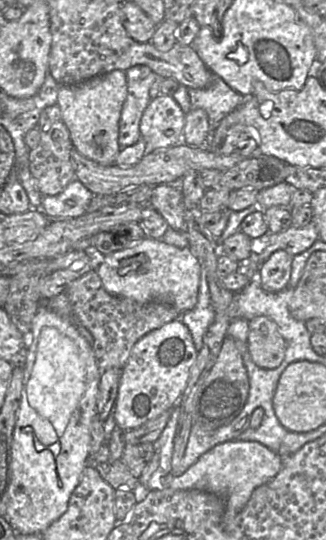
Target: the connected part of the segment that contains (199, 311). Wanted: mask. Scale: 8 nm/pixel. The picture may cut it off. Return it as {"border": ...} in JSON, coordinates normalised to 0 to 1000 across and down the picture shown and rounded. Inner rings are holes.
{"border":[[[620,496],[598,569],[555,581],[552,593],[583,613],[598,648],[610,652],[623,641],[623,624],[660,593],[660,576],[647,563],[632,502]]]}

